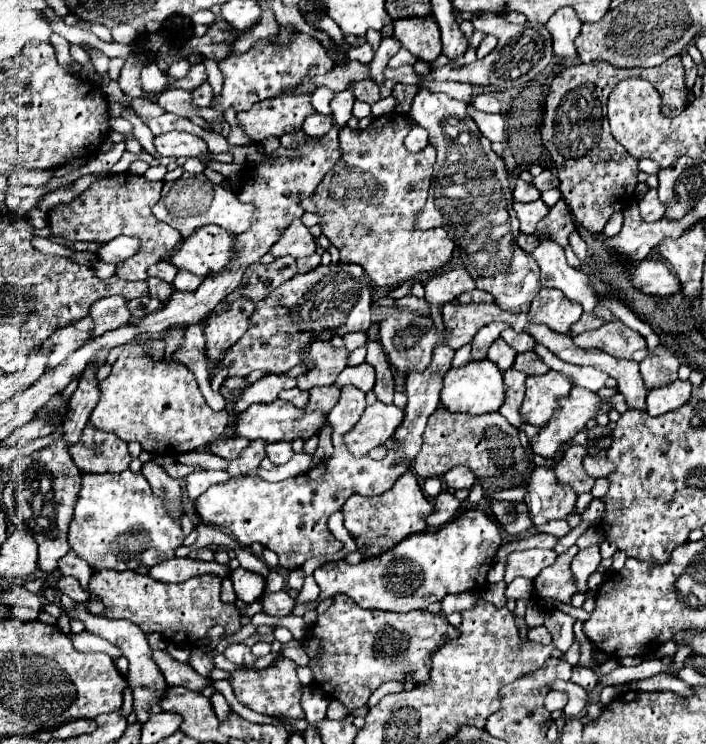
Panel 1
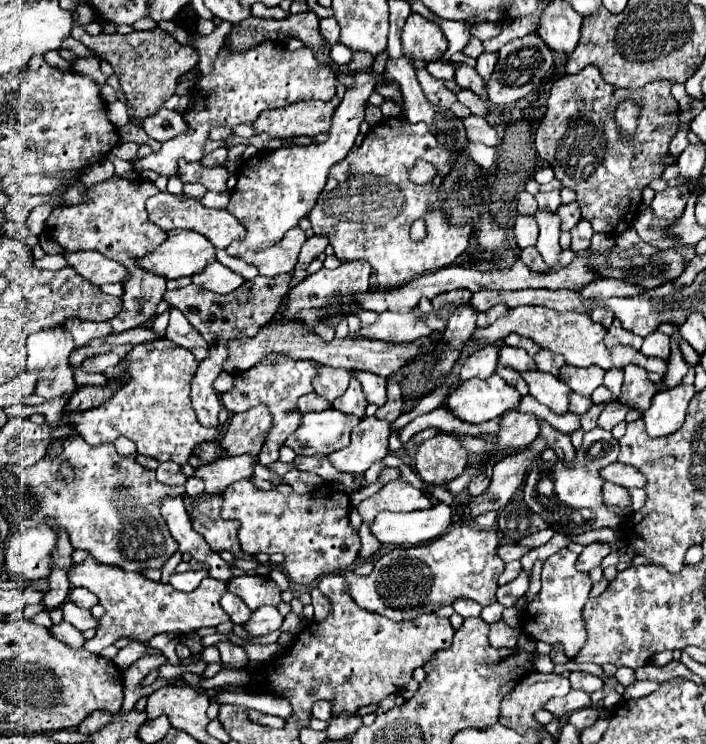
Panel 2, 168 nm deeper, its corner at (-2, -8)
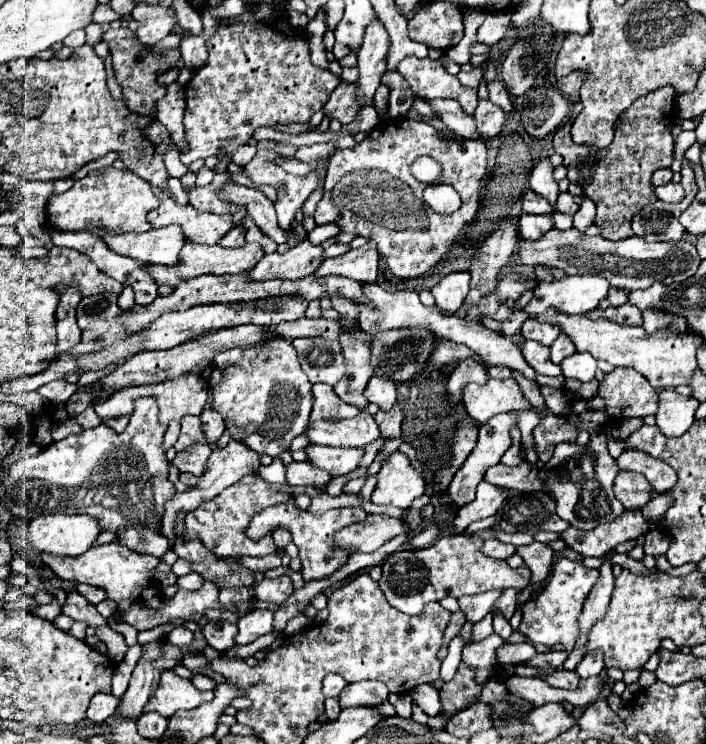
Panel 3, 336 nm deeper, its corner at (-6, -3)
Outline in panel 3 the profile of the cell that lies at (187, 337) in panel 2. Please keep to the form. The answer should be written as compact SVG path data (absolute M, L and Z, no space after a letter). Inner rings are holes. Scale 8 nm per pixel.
M275 338L267 350L227 350L219 352L213 362L223 370L223 382L213 386L213 404L225 418L233 438L245 442L251 450L271 458L285 452L293 438L305 432L313 406L311 382L299 366L291 340Z

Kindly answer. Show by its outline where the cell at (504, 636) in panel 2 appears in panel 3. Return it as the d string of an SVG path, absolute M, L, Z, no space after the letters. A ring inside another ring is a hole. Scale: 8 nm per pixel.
M491 634L487 636L483 642L475 642L471 646L465 646L463 648L463 662L473 666L477 670L477 676L479 682L487 682L491 672L497 668L497 656L495 656L495 650L499 646L507 644L499 634Z

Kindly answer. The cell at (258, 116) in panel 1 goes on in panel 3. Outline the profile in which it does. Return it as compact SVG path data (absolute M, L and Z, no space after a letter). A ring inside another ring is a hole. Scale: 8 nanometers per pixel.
M339 82L339 86L329 96L327 104L323 106L323 112L329 120L339 120L341 124L353 122L359 106L355 102L355 84Z

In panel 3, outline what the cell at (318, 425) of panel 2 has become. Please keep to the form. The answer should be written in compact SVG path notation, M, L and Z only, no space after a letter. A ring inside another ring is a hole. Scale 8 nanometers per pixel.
M361 410L355 418L341 420L315 420L307 428L309 444L329 444L329 446L367 446L379 436L379 426L375 418Z

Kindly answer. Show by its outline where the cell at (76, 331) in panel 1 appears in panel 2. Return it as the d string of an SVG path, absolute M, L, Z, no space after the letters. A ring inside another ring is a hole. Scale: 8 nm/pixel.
M67 319L65 323L67 331L71 331L77 347L83 347L87 345L91 339L95 337L107 337L111 335L111 323L107 321L101 321L101 323L95 323L95 321L85 321L85 319Z

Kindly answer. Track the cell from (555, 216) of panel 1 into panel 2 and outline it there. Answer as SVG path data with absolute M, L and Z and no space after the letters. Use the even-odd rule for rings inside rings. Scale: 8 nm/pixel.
M569 203L561 205L557 209L557 215L561 217L561 231L571 231L571 227L575 227L575 223L579 223L581 219L581 209L577 203Z

